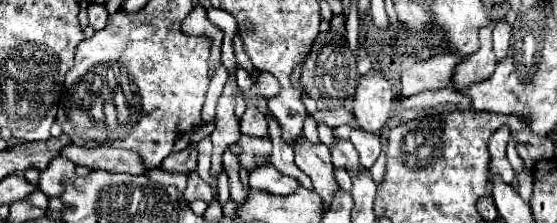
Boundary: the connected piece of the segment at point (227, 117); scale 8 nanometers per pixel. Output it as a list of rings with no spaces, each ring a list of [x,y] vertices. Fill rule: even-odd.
[[[234,70],[234,72],[230,72],[228,82],[224,84],[224,92],[218,100],[216,130],[210,134],[210,140],[214,144],[214,154],[212,154],[212,178],[214,180],[220,174],[222,152],[240,138],[240,124],[234,116],[234,108],[236,108],[234,98],[236,98],[236,94],[238,94],[238,86],[236,86],[236,70]]]

